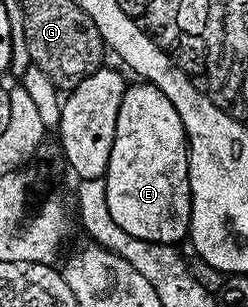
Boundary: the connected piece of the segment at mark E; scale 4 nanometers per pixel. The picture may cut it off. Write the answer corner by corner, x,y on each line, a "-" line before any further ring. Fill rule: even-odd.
141,80
136,83
126,85
125,95
119,104
119,116
115,124
115,144
111,148
111,160
105,169
106,182
106,202
107,209
111,212
111,217
123,228
124,232
129,232
131,236
138,237
139,240
158,242
159,244
174,245
184,243
189,233
189,221
191,220
191,188
189,187
189,147
185,137
185,129
183,128
183,120
179,120
179,112
175,112
175,104
171,104
171,100
167,100
167,96
163,96
163,92
159,92
157,86
150,86
148,82

